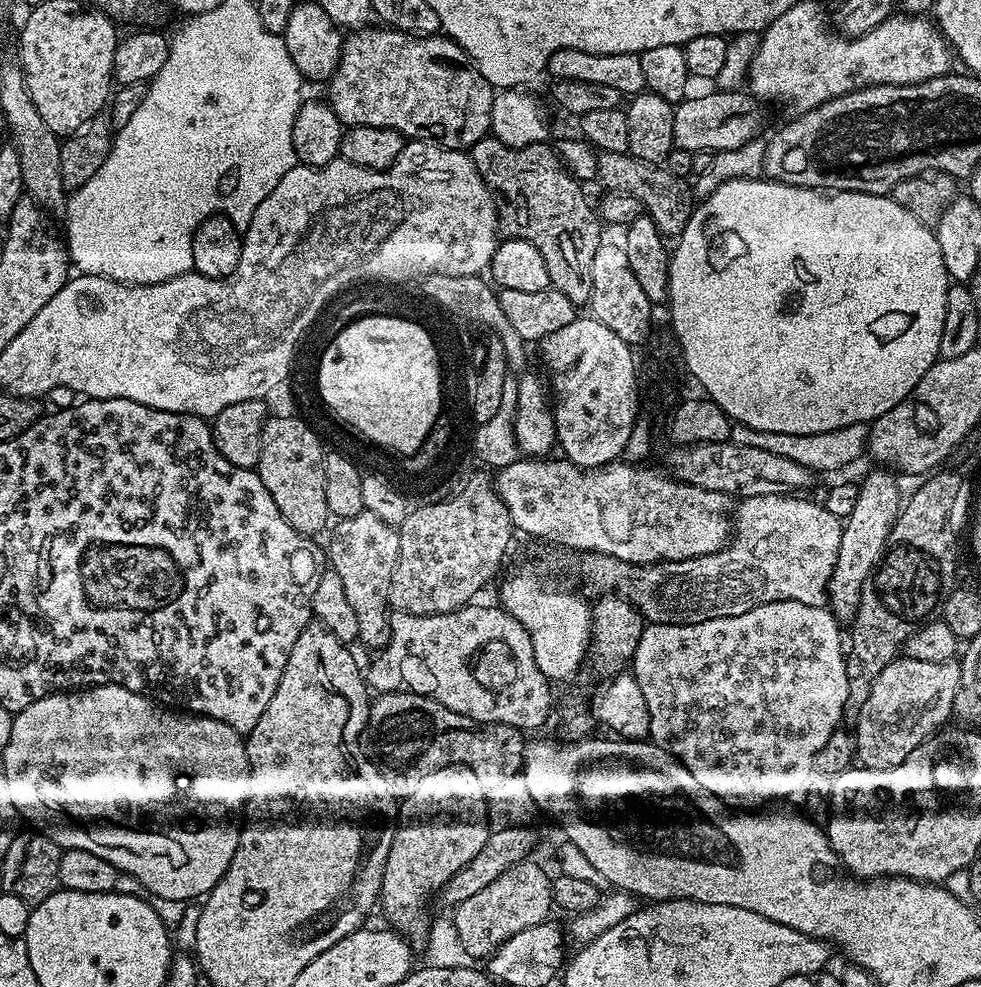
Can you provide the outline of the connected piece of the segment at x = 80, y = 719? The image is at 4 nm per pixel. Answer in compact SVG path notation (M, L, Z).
M97 684L87 690L69 690L55 692L41 700L26 706L12 718L10 742L2 754L4 760L4 784L8 787L7 799L16 807L17 812L29 825L43 831L61 849L90 850L90 854L98 854L98 858L106 858L117 873L138 878L149 896L158 898L174 898L191 902L192 899L203 898L226 874L230 866L230 858L234 858L234 850L238 850L238 838L242 827L242 809L248 803L250 790L250 766L248 765L248 749L241 733L234 731L226 722L215 720L209 716L185 714L180 710L169 710L155 700L131 692L121 684Z

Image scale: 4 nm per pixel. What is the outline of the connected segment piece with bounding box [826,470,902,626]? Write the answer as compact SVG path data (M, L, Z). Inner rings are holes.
M891 471L872 472L864 481L859 481L854 510L842 524L842 542L838 542L838 562L834 562L834 574L828 583L827 609L841 625L851 625L856 617L862 586L871 578L873 570L884 557L884 547L896 519L900 517L902 495L896 485L897 477Z

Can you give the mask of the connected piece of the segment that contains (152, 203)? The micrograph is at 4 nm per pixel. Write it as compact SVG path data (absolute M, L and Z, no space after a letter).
M225 2L206 14L191 17L184 24L186 25L176 33L171 33L166 66L162 66L162 70L158 70L158 74L147 85L141 105L138 106L130 122L115 133L110 154L106 162L102 162L102 170L98 170L98 174L94 174L94 178L90 178L86 186L75 189L67 197L66 247L74 257L75 263L76 260L80 263L79 271L83 275L108 276L111 280L123 284L157 284L193 271L192 243L194 234L200 229L203 220L219 214L225 216L237 230L247 228L248 223L252 221L252 212L258 210L260 203L266 199L268 189L282 182L280 168L290 171L294 167L292 120L298 114L302 103L302 95L300 96L302 77L286 50L284 37L270 34L266 26L262 26L262 18L258 18L258 10L252 2L249 4Z

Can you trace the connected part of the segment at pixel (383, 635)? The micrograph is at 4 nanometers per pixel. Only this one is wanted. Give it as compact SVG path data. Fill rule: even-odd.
M362 511L354 518L336 520L328 540L326 560L331 571L338 574L346 589L346 598L358 618L359 643L371 650L379 650L388 642L388 617L390 601L388 591L392 585L394 566L398 562L399 531L393 525L382 522L378 514Z

